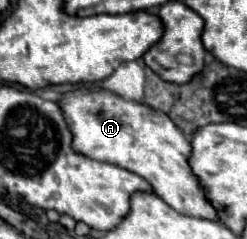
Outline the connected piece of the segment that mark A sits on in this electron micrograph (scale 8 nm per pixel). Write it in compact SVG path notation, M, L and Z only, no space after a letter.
M72 90L62 94L58 106L72 132L74 152L142 176L150 182L152 192L180 214L216 220L216 210L206 202L204 192L188 166L192 150L190 140L166 114L146 104L124 100L108 90Z

